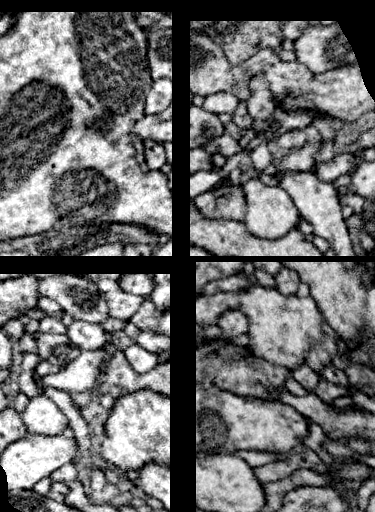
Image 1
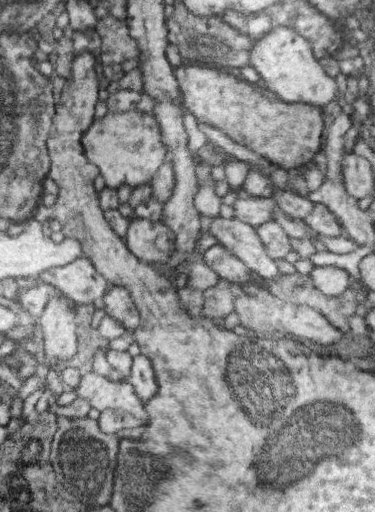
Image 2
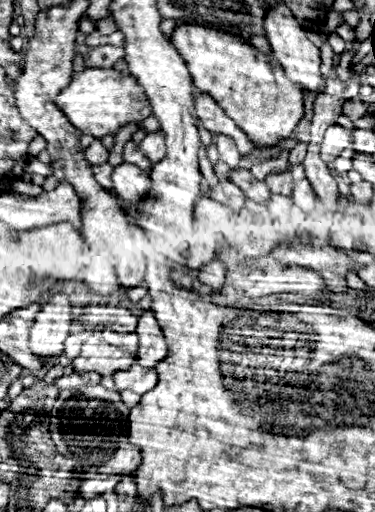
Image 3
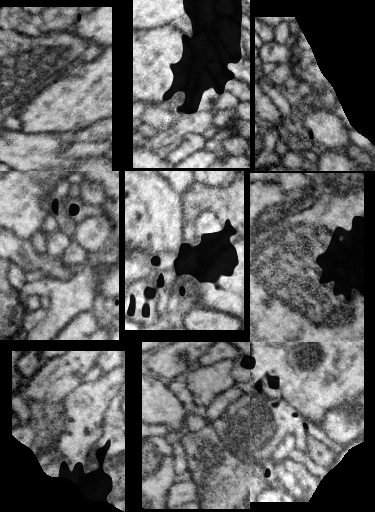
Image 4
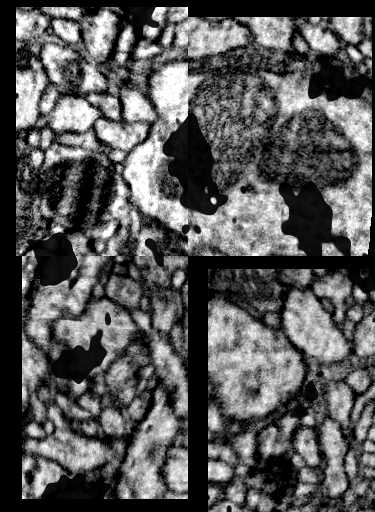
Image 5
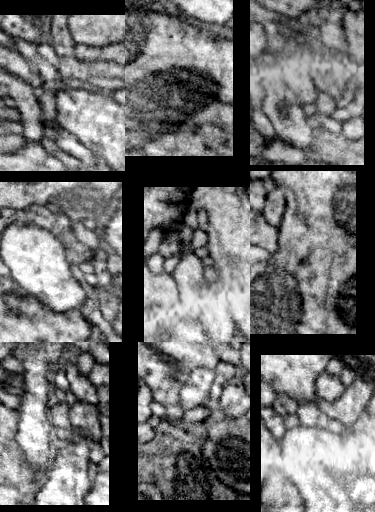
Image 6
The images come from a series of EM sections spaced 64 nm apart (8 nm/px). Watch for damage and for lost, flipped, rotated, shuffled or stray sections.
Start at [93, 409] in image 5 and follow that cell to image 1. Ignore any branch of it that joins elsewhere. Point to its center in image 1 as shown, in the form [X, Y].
[287, 281]

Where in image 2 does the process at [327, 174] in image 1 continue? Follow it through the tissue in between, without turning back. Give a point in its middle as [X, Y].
[34, 301]

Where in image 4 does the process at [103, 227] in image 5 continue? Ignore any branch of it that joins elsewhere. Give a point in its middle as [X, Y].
[284, 450]

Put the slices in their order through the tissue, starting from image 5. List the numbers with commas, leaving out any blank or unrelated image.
5, 4, 3, 2, 6, 1

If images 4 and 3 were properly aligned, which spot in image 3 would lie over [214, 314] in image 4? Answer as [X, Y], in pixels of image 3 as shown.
[161, 337]

